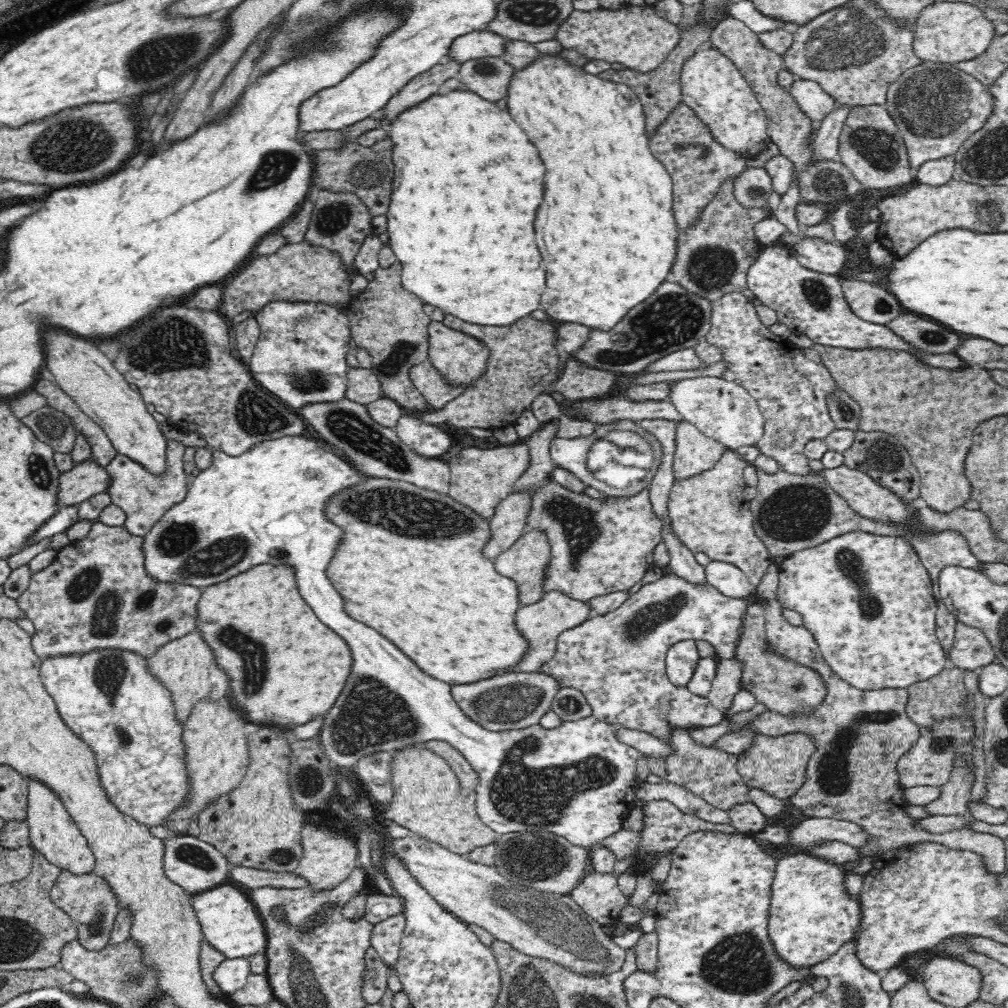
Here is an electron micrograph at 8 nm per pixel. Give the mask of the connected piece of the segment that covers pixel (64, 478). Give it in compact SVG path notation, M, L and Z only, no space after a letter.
M91 460L74 465L58 479L56 509L76 507L96 494L107 491L110 478L102 466Z

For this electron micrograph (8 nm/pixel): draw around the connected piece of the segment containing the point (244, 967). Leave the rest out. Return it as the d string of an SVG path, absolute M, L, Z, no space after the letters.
M243 957L220 962L218 968L214 970L213 978L222 994L231 996L246 986L250 974L250 960Z

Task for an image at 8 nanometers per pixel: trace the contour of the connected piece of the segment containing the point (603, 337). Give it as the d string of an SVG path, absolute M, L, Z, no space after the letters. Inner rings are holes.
M662 281L650 296L647 296L638 305L633 306L610 330L590 329L588 338L583 345L570 356L580 361L586 367L596 370L606 370L614 373L644 373L646 365L657 361L664 355L672 354L677 350L693 349L702 341L711 328L712 303L710 299L692 293L676 282Z

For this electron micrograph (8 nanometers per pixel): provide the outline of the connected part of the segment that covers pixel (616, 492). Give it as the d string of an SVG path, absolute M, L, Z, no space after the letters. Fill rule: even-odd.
M622 420L622 422L616 422L616 424L602 424L602 426L596 425L596 432L592 434L592 436L588 436L588 438L572 438L565 439L560 437L554 437L550 443L550 454L552 462L555 466L560 466L567 468L572 471L576 477L584 482L586 485L590 485L594 487L596 490L600 491L602 494L606 494L607 496L634 496L636 492L640 492L644 486L650 486L652 482L652 478L656 473L656 468L658 464L660 464L660 456L662 456L662 449L660 448L660 443L646 432L642 427L638 425L638 422L634 422L632 420ZM616 431L628 431L630 433L634 433L634 435L638 435L644 443L649 444L649 447L652 449L652 466L650 470L648 470L648 474L646 474L646 478L642 478L639 480L636 485L630 485L625 488L618 488L603 482L602 480L597 480L590 467L588 467L588 454L590 454L590 448L596 444L596 442L600 442L600 440L606 440L606 436L610 434L610 432Z

